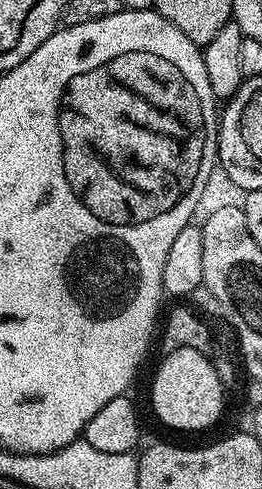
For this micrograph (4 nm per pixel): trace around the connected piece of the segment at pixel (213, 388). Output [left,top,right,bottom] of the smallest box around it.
[153,348,225,430]

